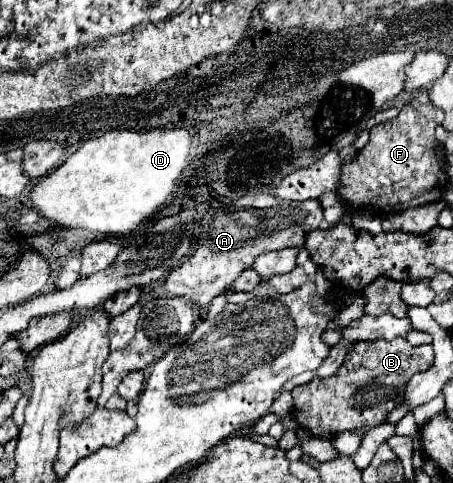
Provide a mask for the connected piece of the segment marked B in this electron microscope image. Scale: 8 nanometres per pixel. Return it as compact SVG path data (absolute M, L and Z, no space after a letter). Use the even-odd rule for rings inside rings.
M397 337L391 341L379 339L379 341L359 341L355 345L355 349L347 355L347 361L343 361L341 369L339 369L339 381L333 389L329 389L329 379L313 379L313 383L305 383L299 385L291 391L293 395L293 415L295 421L305 427L311 435L315 437L323 437L323 439L331 439L331 435L335 433L343 433L343 431L369 431L371 427L377 427L381 423L387 421L387 413L393 411L397 405L403 403L403 395L405 395L405 387L411 379L411 375L427 371L433 363L433 347L431 345L411 345L407 339ZM351 379L351 385L361 387L361 385L369 385L369 387L379 387L379 389L349 389L347 381Z

